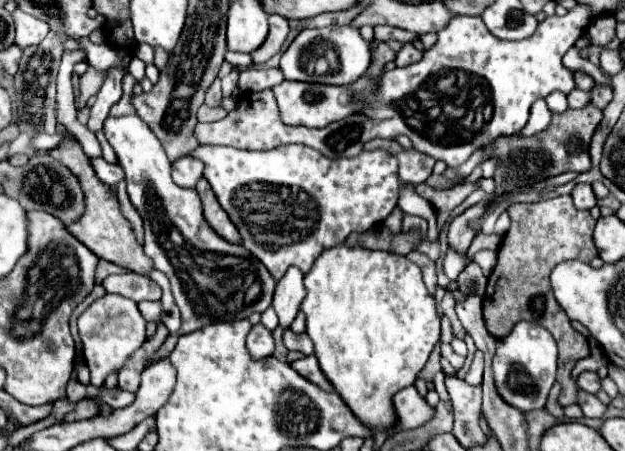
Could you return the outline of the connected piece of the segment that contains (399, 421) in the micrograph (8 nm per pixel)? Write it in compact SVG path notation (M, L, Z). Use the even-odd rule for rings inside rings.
M414 385L398 391L392 397L392 405L396 411L396 425L392 427L392 435L406 429L420 427L434 415L434 409L426 403L424 397L418 395Z

